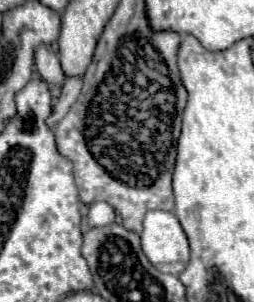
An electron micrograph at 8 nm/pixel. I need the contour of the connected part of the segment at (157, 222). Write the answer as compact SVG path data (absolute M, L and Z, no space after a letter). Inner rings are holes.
M149 211L143 219L141 247L151 265L161 273L179 275L189 263L189 243L171 211Z

